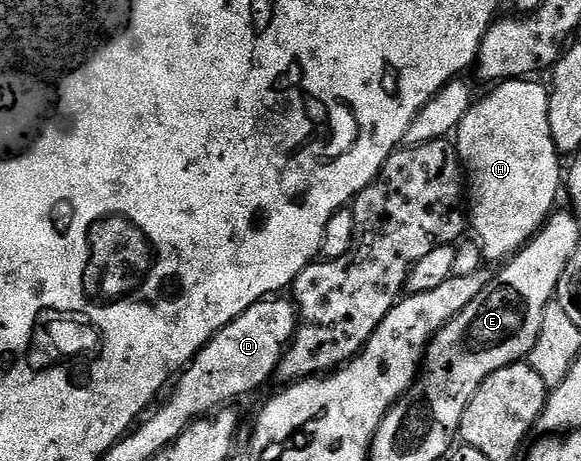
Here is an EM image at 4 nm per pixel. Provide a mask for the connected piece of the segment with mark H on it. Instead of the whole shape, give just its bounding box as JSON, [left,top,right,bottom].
[456,78,564,265]

